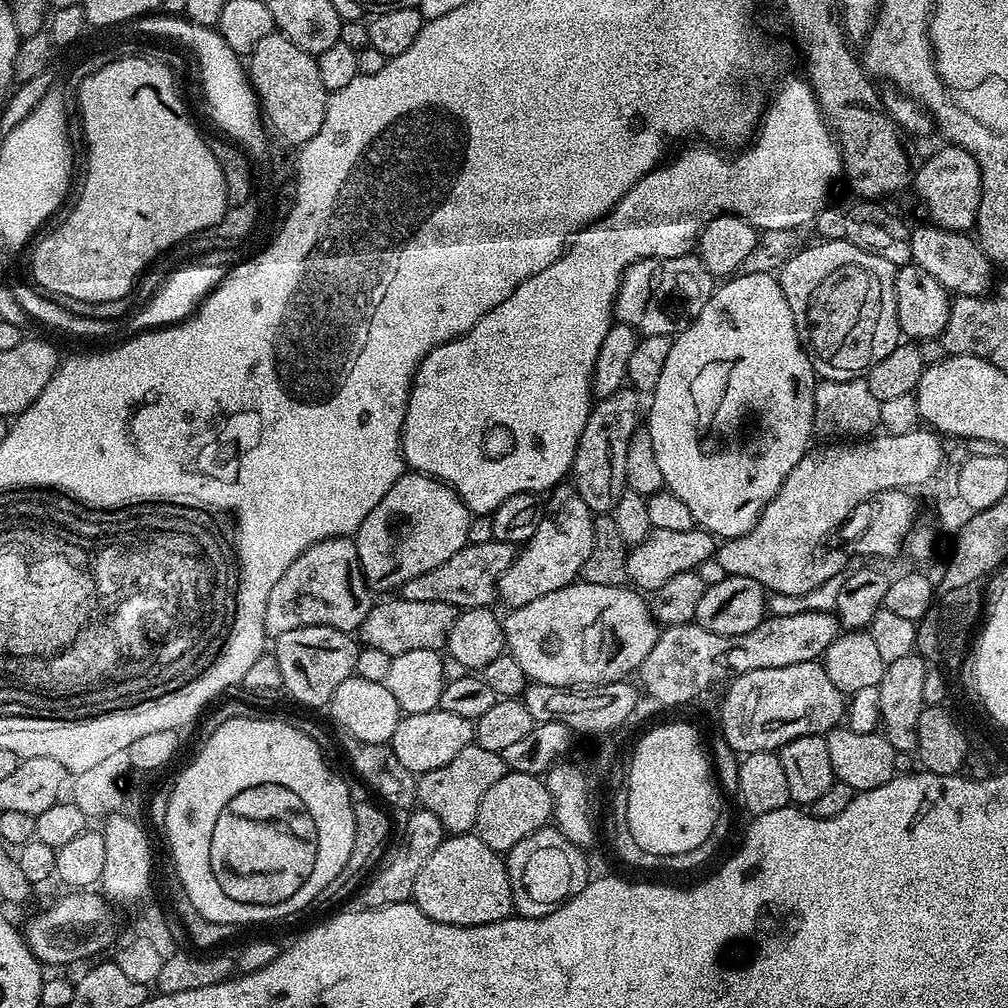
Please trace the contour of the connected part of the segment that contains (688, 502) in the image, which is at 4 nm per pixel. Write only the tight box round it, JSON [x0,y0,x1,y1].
[646,273,818,540]

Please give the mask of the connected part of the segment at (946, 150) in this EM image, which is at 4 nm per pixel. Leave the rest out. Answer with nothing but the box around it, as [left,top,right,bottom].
[914,143,982,233]

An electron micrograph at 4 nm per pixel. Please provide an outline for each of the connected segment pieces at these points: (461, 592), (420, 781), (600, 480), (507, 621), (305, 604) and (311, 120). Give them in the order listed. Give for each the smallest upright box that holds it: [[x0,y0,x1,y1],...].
[[398,540,517,610],[416,742,510,834],[570,386,642,514],[503,582,658,688],[264,536,374,638],[247,31,330,146]]

